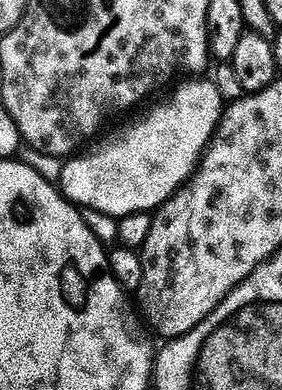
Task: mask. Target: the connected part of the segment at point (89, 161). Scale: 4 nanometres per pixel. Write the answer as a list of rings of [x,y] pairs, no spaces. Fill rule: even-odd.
[[[191,80],[187,86],[178,85],[177,95],[170,102],[155,107],[142,122],[127,127],[114,142],[107,143],[102,150],[97,150],[86,158],[77,156],[66,161],[65,171],[61,174],[61,182],[59,181],[61,193],[78,208],[98,210],[118,220],[126,218],[128,214],[148,214],[160,210],[161,205],[192,177],[205,147],[221,123],[221,94],[211,83],[201,81],[205,80]]]

